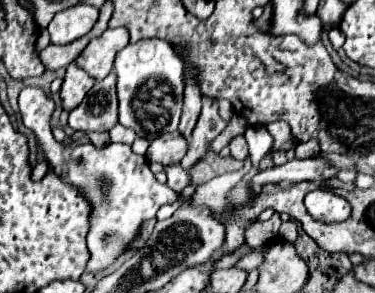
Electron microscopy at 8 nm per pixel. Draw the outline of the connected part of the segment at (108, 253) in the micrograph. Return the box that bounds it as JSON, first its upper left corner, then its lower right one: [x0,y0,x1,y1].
[18,87,192,271]

